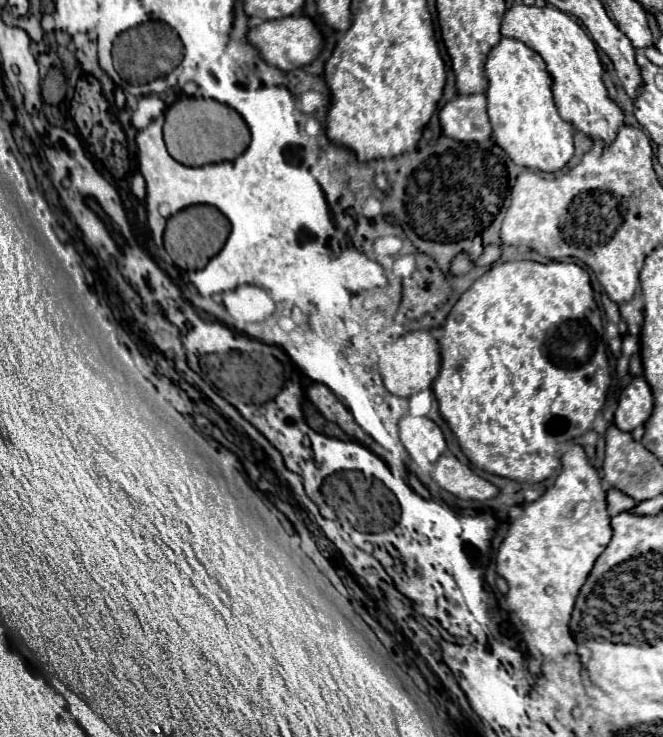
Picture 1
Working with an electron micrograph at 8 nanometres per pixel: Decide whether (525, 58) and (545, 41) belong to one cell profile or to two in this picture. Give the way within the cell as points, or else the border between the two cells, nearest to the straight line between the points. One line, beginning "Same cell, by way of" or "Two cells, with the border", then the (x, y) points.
Two cells, with the border (502, 37), (513, 37), (521, 40), (525, 46), (541, 55), (546, 64), (547, 72), (549, 72), (552, 78), (551, 90), (555, 104)

